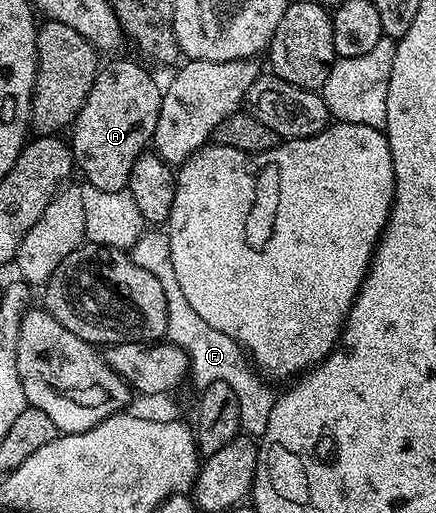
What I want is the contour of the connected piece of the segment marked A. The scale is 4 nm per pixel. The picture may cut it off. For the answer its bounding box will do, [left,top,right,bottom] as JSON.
[68,60,163,191]

